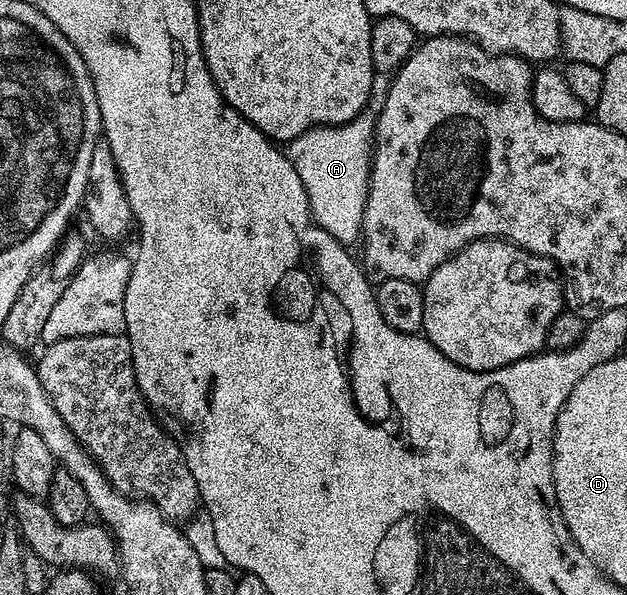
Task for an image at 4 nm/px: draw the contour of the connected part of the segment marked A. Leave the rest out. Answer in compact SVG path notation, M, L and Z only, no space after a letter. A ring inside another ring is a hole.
M365 113L339 127L312 127L287 144L288 160L298 169L316 223L339 243L352 245L364 230L364 206L372 166L376 115Z

